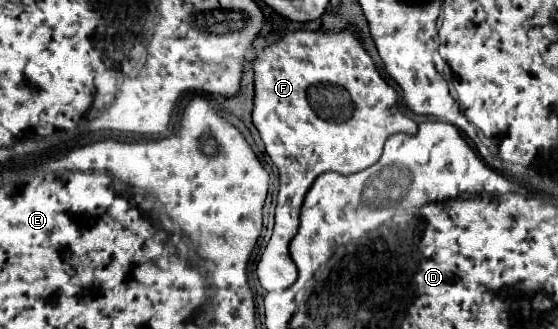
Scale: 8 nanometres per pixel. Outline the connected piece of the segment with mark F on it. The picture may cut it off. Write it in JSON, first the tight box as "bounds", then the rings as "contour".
{"bounds":[253,30,417,292],"contour":[[[295,30],[285,34],[275,44],[267,46],[257,54],[253,64],[253,124],[261,134],[265,150],[271,162],[279,170],[279,196],[275,210],[275,228],[273,236],[257,264],[257,276],[261,286],[267,292],[285,290],[297,280],[297,266],[289,256],[289,242],[299,228],[299,212],[307,190],[313,180],[323,172],[337,174],[355,174],[373,166],[381,152],[383,144],[391,134],[415,134],[417,124],[399,112],[399,96],[393,86],[389,86],[379,70],[375,68],[371,56],[363,48],[361,40],[349,30],[339,32],[321,32],[321,30]]]}

